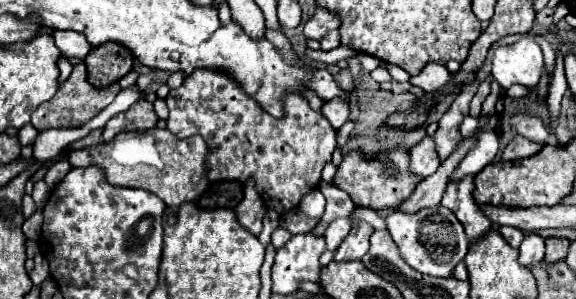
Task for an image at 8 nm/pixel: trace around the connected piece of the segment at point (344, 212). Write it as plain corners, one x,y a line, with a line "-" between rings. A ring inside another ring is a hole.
320,181
318,189
322,191
322,195
326,197
326,213
320,220
313,234
320,236
324,233
329,222
338,219
338,217
352,217
356,205
352,205
352,199
348,199
348,193
344,193
342,189
336,189
336,185
328,185
324,181

